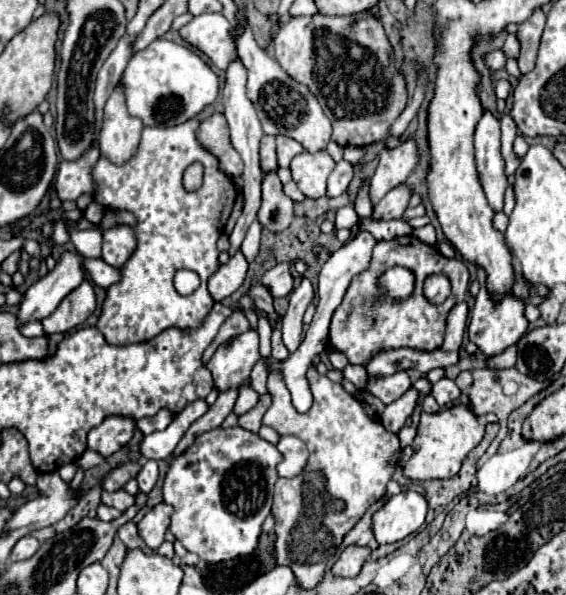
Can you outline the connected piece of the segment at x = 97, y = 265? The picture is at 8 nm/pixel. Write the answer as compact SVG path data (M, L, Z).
M102 257L84 259L84 269L90 273L92 281L104 289L108 289L112 283L116 283L120 279L120 271L116 267L108 267L108 263L104 263Z

